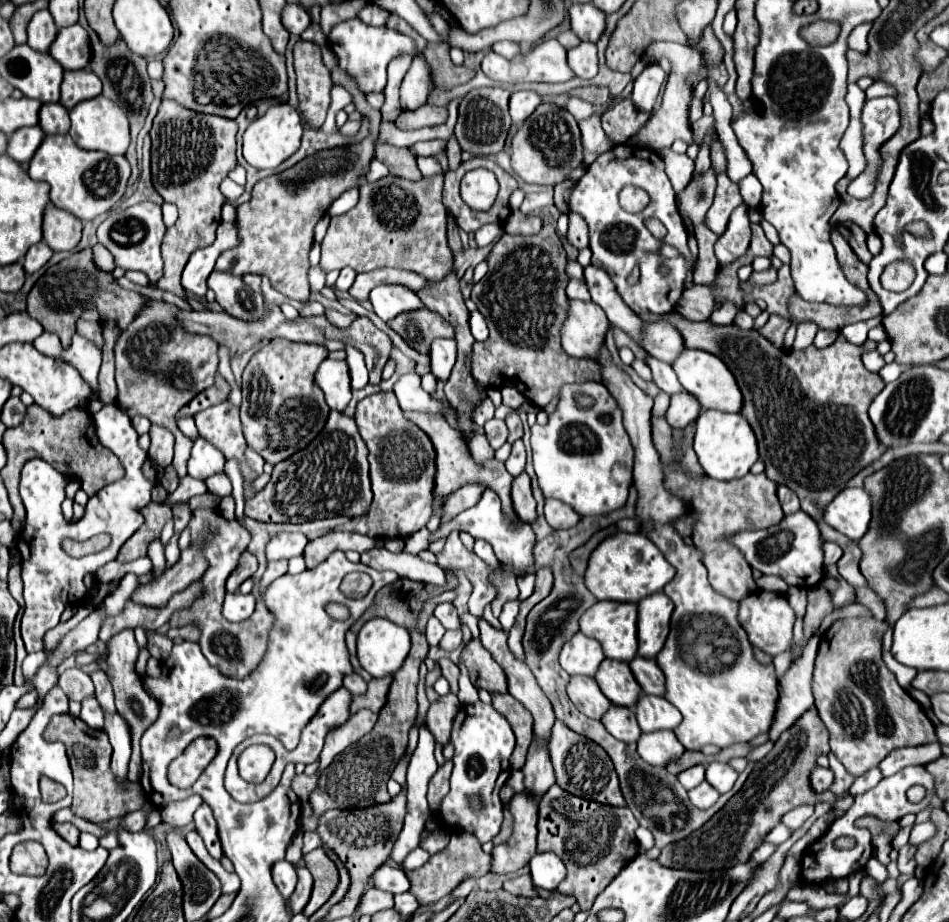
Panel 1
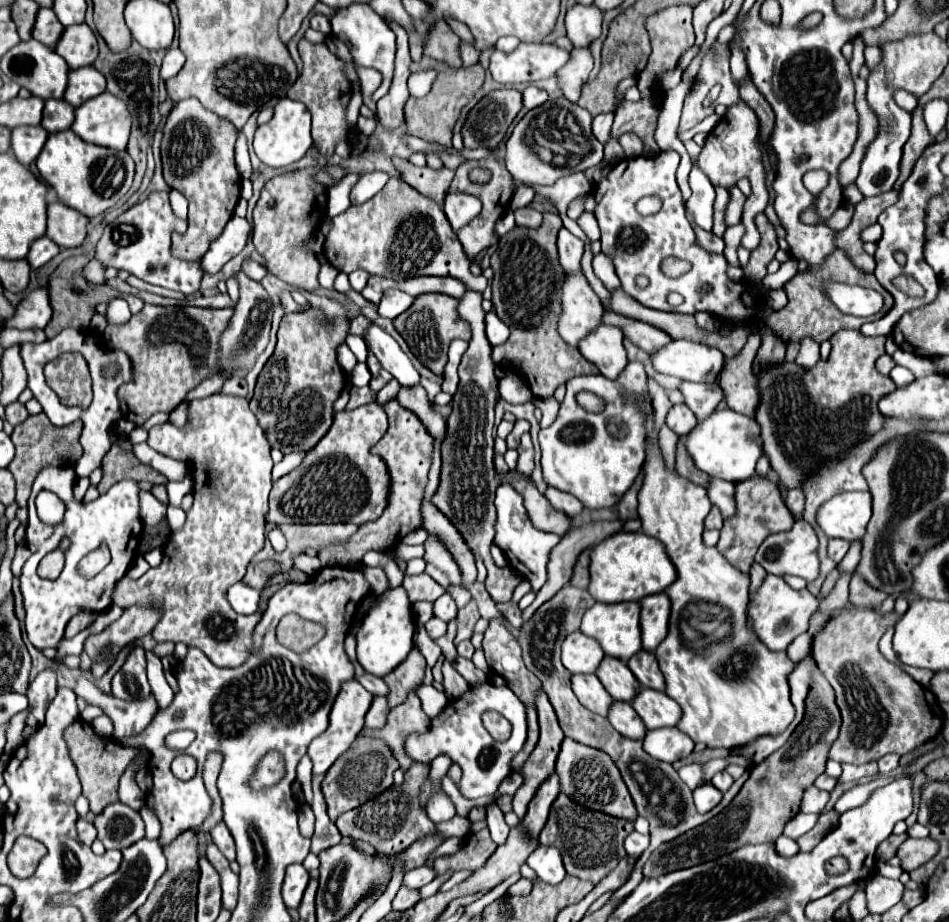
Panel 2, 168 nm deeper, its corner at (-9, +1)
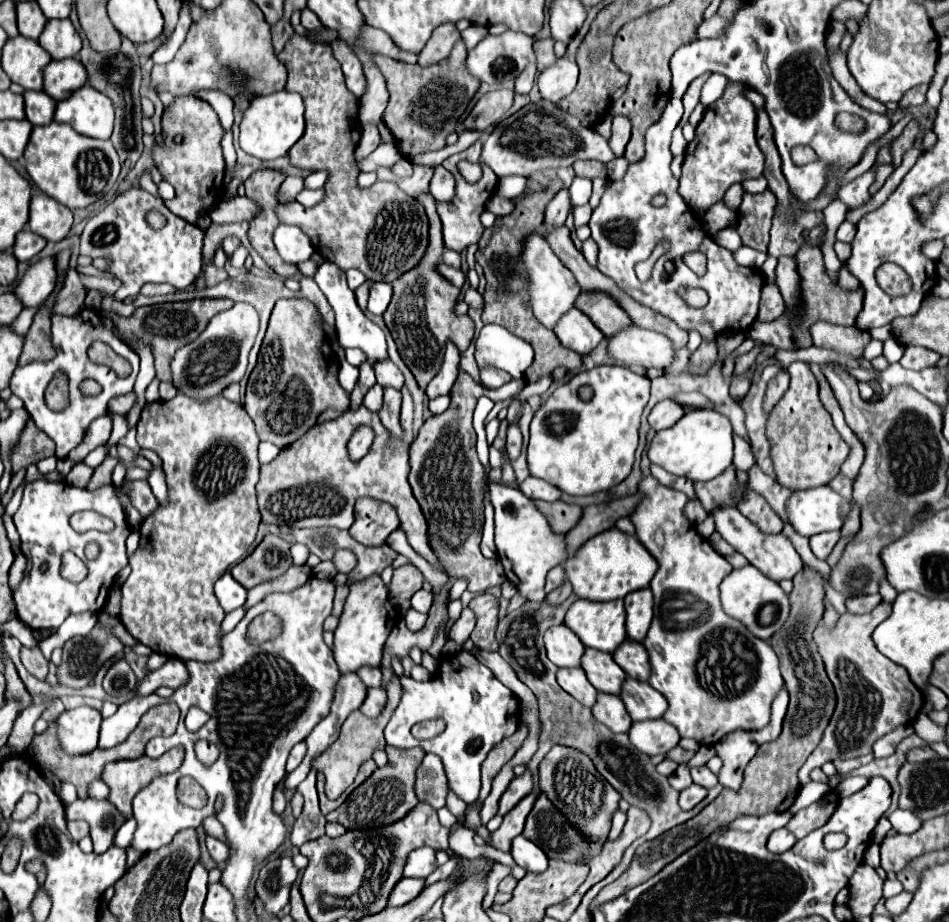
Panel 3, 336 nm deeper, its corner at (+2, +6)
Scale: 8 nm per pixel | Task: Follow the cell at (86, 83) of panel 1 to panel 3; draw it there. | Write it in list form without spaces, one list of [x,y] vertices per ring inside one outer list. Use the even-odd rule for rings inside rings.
[[[62,59],[48,63],[44,71],[44,91],[56,99],[68,99],[74,91],[88,83],[84,65],[78,59]]]

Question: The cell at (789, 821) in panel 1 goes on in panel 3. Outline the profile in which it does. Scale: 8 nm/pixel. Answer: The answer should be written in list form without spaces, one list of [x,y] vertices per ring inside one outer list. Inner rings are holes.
[[[882,601],[878,607],[864,615],[854,615],[850,611],[842,613],[834,627],[826,627],[822,621],[816,625],[814,643],[826,665],[828,679],[834,685],[836,709],[820,745],[798,771],[800,787],[810,783],[810,771],[814,767],[822,767],[826,761],[834,759],[852,759],[872,753],[876,739],[884,737],[888,731],[894,731],[900,725],[910,725],[916,713],[922,711],[924,695],[910,681],[908,671],[884,657],[872,641],[874,627],[880,625],[890,613],[892,605]]]

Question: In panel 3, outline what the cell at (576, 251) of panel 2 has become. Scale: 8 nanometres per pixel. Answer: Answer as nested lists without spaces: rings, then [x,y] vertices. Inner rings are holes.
[[[560,189],[556,197],[546,207],[546,219],[544,219],[544,231],[554,231],[564,225],[566,215],[570,213],[572,205],[568,201],[568,189]]]

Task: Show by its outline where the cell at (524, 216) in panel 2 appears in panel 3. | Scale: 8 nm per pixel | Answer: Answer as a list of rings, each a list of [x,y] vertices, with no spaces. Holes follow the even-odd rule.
[[[496,195],[488,201],[488,211],[492,211],[494,215],[498,217],[504,217],[504,215],[510,215],[514,211],[514,203],[512,201],[504,201],[504,199],[496,199]]]

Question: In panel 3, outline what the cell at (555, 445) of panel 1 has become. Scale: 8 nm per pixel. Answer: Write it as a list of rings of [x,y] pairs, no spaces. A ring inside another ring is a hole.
[[[600,365],[590,371],[580,371],[562,383],[550,399],[534,413],[530,423],[530,443],[528,443],[528,467],[534,477],[540,477],[568,495],[594,495],[608,491],[628,477],[634,465],[634,451],[638,447],[638,427],[644,405],[650,397],[650,379],[638,375],[620,365]],[[590,385],[594,395],[590,401],[578,397],[578,389]]]

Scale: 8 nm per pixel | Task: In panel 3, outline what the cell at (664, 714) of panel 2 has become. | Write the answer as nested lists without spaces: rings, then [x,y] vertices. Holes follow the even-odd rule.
[[[636,679],[624,681],[620,699],[624,701],[624,705],[626,705],[626,709],[634,721],[660,719],[668,709],[664,695],[660,695],[648,683],[642,683]]]

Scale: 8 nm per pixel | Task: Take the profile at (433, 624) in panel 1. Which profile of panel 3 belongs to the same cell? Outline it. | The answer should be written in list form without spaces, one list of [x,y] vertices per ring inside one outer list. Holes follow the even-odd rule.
[[[410,609],[410,611],[406,613],[406,627],[408,627],[410,631],[420,631],[420,629],[424,627],[424,623],[426,623],[426,615],[424,615],[424,613],[418,613],[418,611],[414,611],[414,609]]]

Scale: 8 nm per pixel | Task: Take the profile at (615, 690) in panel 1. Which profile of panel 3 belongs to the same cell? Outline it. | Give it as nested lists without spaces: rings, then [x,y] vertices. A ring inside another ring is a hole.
[[[586,649],[582,655],[582,669],[586,671],[588,681],[602,693],[620,695],[626,673],[614,663],[610,653],[598,649]]]

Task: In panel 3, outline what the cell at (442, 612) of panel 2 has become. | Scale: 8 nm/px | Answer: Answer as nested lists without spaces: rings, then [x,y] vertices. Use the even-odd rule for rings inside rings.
[[[420,589],[420,591],[416,591],[414,597],[412,597],[412,607],[414,607],[416,611],[420,611],[420,613],[428,613],[430,607],[432,607],[432,599],[434,599],[432,591]]]

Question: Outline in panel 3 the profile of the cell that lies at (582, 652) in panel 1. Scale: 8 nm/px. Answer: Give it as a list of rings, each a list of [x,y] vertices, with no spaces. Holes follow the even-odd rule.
[[[566,625],[550,627],[544,635],[548,659],[556,667],[576,667],[580,665],[580,657],[584,655],[584,645],[574,631]]]

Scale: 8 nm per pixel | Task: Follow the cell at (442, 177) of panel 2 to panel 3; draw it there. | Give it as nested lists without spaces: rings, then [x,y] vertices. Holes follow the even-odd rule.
[[[422,193],[416,199],[424,205],[426,215],[430,219],[428,255],[424,255],[424,263],[420,263],[420,267],[414,267],[404,277],[396,279],[396,283],[392,283],[394,297],[392,297],[392,303],[388,305],[388,309],[384,311],[384,321],[396,341],[400,357],[404,359],[408,369],[414,373],[418,385],[422,389],[426,389],[426,385],[432,381],[432,377],[440,369],[446,339],[452,339],[460,351],[466,351],[474,337],[474,321],[468,315],[454,313],[454,309],[458,305],[460,289],[452,287],[452,283],[444,281],[442,275],[436,275],[436,263],[444,251],[442,223],[436,213],[436,201],[430,193]]]

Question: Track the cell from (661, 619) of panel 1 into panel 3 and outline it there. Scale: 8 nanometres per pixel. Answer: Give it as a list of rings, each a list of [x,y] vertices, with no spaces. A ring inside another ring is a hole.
[[[640,589],[632,591],[624,597],[624,607],[626,607],[626,633],[632,641],[644,641],[650,623],[652,623],[652,591]]]

